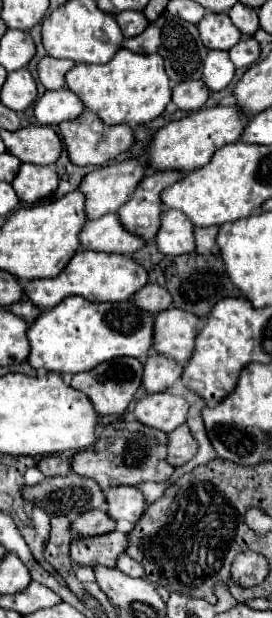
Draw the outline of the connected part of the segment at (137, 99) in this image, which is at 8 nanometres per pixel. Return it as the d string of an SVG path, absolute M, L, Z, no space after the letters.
M119 48L107 64L75 64L67 74L67 88L73 90L91 112L109 124L147 124L159 118L171 102L169 78L161 56L135 54L127 48Z

